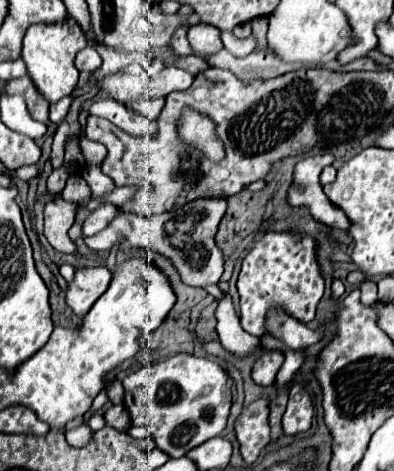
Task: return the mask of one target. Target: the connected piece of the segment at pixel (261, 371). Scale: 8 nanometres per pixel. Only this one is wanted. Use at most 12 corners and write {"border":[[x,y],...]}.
{"border":[[279,351],[264,354],[252,370],[260,386],[272,386],[283,363]]}

